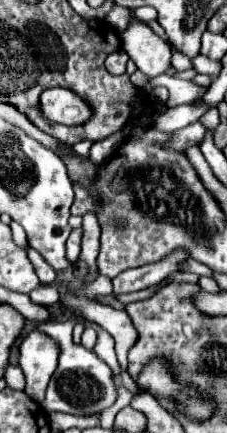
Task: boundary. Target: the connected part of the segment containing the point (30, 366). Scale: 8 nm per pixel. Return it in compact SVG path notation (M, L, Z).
M33 330L21 342L19 352L19 366L27 378L25 392L41 404L45 400L45 388L57 368L61 350L57 348L55 340L49 340L49 336L43 332Z

